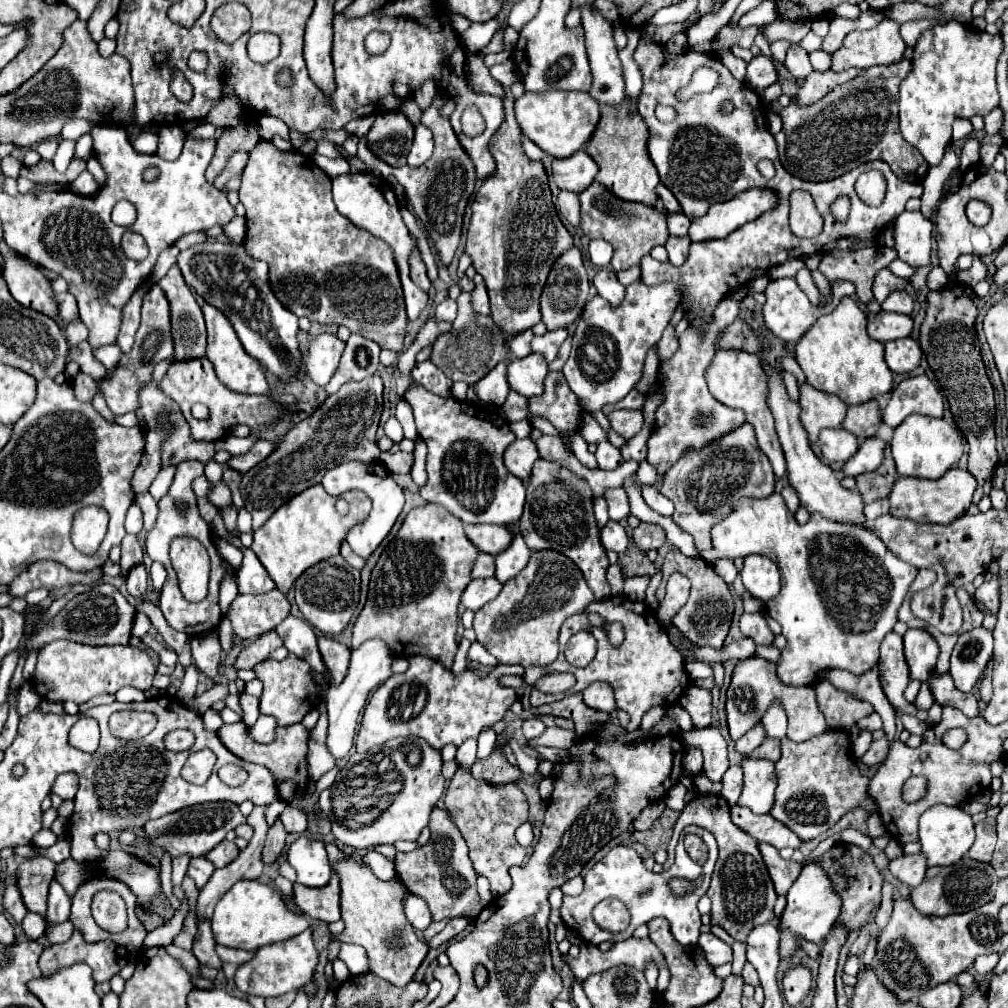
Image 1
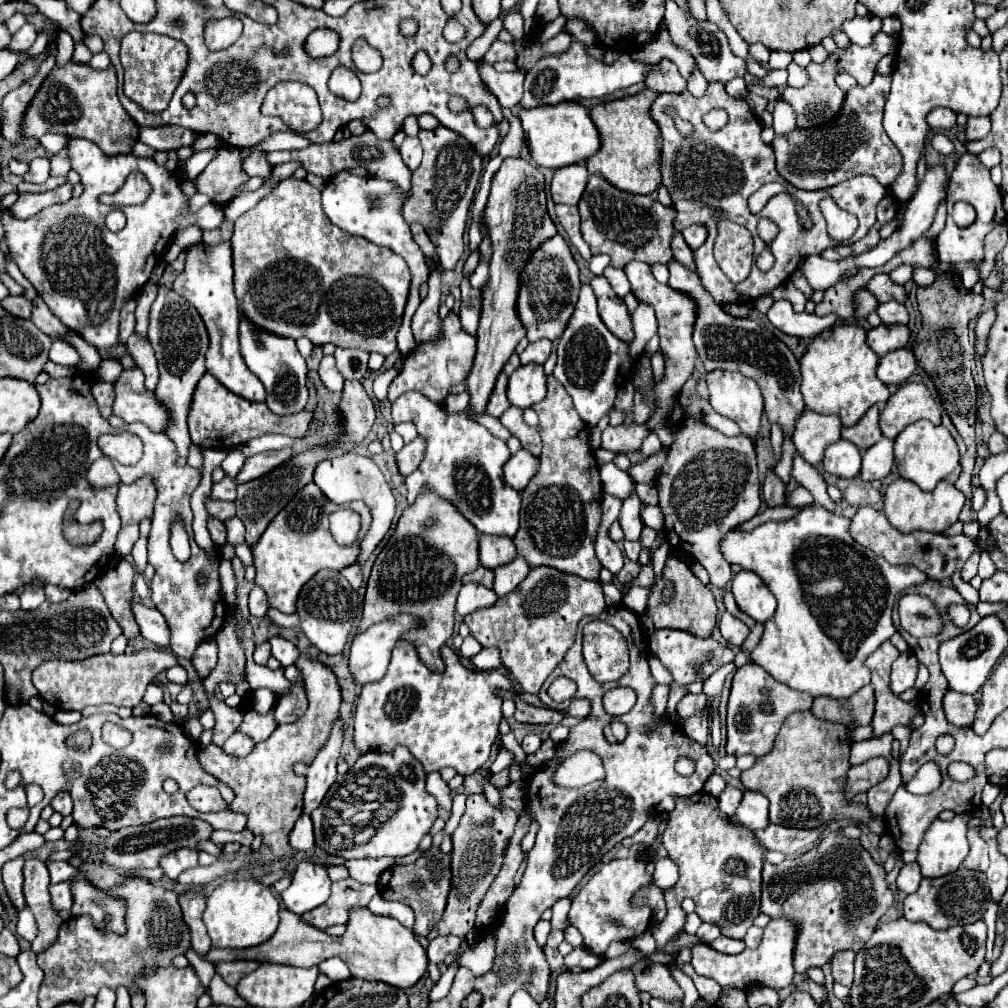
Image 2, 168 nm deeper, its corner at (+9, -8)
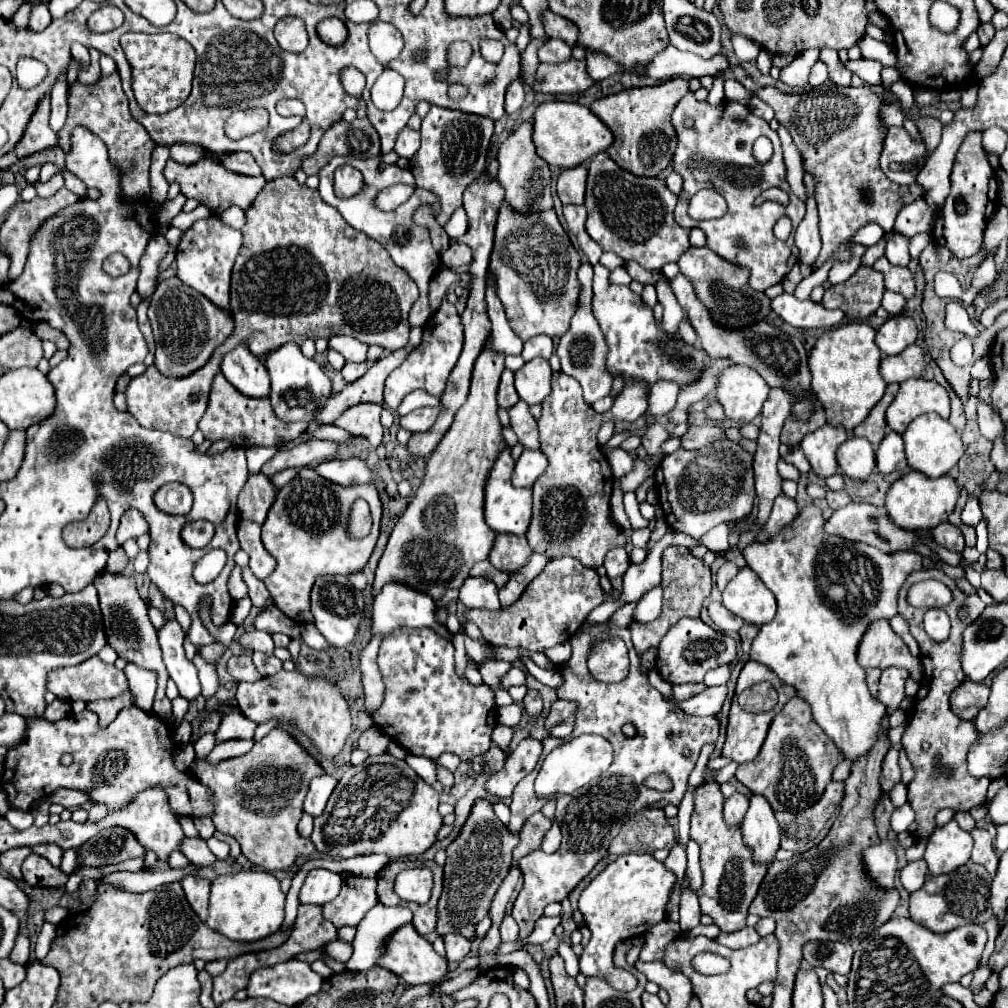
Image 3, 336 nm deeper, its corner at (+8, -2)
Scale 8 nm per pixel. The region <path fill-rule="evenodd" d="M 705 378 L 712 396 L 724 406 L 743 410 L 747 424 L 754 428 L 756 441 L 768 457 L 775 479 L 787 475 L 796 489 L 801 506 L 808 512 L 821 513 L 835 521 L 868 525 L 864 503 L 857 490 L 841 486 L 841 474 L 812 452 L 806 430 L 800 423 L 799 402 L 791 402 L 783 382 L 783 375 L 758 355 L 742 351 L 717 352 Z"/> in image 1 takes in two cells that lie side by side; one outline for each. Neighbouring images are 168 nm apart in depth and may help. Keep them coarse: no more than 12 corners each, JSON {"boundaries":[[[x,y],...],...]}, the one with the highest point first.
{"boundaries":[[[717,352],[712,396],[743,410],[775,479],[787,475],[767,397],[764,361]],[[766,362],[767,402],[801,506],[868,525],[858,491],[812,452],[800,404]]]}

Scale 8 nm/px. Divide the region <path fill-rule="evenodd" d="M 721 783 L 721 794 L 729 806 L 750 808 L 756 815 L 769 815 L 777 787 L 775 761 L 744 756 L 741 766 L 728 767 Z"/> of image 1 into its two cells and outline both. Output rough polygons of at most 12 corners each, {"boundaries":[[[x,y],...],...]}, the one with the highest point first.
{"boundaries":[[[747,755],[737,806],[769,815],[775,761]],[[729,766],[722,796],[737,805],[743,789],[741,766]]]}

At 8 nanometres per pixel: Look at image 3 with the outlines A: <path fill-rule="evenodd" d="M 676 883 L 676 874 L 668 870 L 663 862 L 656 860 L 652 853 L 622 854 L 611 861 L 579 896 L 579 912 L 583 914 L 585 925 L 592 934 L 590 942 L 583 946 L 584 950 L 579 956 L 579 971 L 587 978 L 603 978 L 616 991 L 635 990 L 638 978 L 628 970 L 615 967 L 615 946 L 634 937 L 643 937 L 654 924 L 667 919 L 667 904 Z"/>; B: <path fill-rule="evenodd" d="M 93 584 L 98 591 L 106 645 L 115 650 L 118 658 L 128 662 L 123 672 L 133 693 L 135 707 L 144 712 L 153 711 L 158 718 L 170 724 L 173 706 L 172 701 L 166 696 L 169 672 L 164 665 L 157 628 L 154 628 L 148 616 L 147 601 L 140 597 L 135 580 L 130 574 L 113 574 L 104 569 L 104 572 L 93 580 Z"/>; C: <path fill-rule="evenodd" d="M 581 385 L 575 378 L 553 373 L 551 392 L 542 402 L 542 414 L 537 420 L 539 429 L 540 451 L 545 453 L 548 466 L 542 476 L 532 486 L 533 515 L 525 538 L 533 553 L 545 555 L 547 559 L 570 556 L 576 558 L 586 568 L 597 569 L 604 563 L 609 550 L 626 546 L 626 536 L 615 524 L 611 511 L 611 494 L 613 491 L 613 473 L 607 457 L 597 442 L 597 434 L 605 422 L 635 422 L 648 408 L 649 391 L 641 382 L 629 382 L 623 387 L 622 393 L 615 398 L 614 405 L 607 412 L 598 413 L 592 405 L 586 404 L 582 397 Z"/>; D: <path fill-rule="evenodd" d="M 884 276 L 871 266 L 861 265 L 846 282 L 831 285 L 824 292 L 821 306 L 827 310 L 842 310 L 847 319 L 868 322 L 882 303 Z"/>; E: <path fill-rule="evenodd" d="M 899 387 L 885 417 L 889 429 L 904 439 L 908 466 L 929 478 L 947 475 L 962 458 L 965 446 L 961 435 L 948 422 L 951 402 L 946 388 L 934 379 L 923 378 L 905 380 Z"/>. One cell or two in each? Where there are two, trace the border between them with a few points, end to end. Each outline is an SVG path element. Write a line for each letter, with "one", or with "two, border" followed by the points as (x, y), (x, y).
A: one
B: two, border (128, 663), (150, 669), (155, 674), (156, 688), (152, 701), (153, 710)
C: one
D: one
E: two, border (947, 419), (934, 412), (918, 415), (906, 427), (902, 435)

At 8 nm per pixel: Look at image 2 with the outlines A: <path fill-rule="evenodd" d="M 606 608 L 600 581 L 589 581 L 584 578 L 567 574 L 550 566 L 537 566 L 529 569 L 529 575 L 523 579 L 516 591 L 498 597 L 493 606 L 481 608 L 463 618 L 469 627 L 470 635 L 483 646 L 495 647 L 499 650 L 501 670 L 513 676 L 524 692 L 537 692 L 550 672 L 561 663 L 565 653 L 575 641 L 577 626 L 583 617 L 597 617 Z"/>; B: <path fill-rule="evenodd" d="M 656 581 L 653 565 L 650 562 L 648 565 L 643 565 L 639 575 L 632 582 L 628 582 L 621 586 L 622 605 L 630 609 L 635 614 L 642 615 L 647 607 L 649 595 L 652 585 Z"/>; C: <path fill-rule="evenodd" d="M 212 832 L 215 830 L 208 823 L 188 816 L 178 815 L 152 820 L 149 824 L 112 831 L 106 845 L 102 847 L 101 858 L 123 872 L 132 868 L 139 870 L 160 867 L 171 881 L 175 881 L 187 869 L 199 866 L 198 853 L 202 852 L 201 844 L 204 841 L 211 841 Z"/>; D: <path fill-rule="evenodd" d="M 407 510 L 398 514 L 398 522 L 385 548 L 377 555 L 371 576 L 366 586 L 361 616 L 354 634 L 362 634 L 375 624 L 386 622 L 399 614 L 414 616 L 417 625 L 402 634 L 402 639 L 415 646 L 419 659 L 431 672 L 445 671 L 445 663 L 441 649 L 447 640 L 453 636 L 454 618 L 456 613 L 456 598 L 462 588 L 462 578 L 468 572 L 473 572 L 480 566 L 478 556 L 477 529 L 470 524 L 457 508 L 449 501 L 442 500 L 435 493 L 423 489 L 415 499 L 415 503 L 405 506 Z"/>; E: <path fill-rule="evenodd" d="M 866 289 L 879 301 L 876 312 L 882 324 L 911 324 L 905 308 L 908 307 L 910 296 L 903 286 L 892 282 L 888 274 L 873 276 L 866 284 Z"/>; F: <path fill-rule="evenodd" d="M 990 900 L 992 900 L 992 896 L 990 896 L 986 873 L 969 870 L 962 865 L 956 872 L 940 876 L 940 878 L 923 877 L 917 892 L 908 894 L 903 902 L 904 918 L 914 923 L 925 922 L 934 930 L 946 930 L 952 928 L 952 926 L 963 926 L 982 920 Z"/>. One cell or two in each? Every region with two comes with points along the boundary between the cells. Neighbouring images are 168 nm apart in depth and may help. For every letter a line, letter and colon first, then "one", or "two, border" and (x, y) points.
A: one
B: two, border (651, 587), (633, 587), (623, 598)
C: two, border (197, 853), (191, 848), (177, 848), (170, 851), (160, 860), (160, 866)
D: one
E: two, border (879, 304), (889, 300), (896, 300), (906, 304)
F: one

